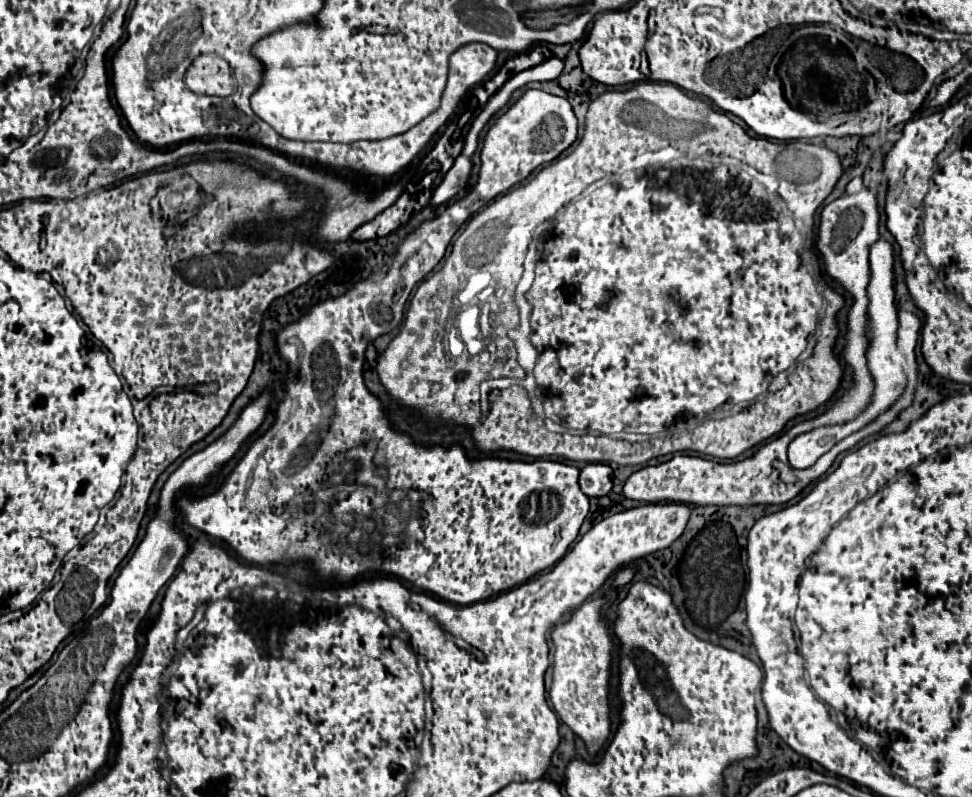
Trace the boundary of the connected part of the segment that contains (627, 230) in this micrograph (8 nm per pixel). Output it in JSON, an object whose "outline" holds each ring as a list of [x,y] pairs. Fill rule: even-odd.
{"outline":[[[638,82],[638,83],[636,83],[636,84],[634,84],[634,85],[633,85],[633,86],[632,86],[632,88],[630,88],[630,90],[626,90],[626,92],[616,92],[616,90],[612,90],[612,92],[606,92],[606,94],[602,94],[602,96],[598,96],[598,98],[596,98],[596,100],[594,100],[594,102],[592,102],[592,104],[590,104],[590,108],[588,108],[588,114],[586,114],[586,128],[584,128],[584,136],[582,136],[582,138],[580,138],[580,140],[578,140],[578,144],[576,144],[576,148],[574,148],[574,150],[572,150],[572,152],[570,152],[570,154],[568,154],[568,156],[560,156],[560,158],[556,158],[556,160],[554,160],[554,162],[550,162],[550,164],[548,164],[548,166],[546,166],[546,168],[542,168],[542,170],[540,170],[540,172],[538,172],[538,174],[536,174],[536,176],[534,176],[534,178],[530,178],[530,180],[528,180],[528,182],[526,182],[526,184],[524,184],[524,186],[520,186],[520,188],[514,188],[514,190],[510,190],[510,192],[506,192],[506,194],[504,194],[504,196],[500,196],[500,198],[496,198],[496,200],[494,200],[494,202],[492,202],[492,204],[490,204],[490,206],[488,206],[488,208],[484,208],[484,210],[482,210],[482,212],[477,212],[477,213],[476,213],[476,215],[474,215],[474,216],[473,216],[473,217],[472,217],[472,218],[471,218],[471,220],[470,220],[470,221],[468,221],[468,222],[467,222],[467,224],[466,224],[466,230],[464,230],[464,232],[462,232],[462,234],[459,234],[459,236],[457,236],[457,238],[456,238],[456,239],[455,239],[455,241],[454,241],[454,242],[453,242],[453,246],[452,246],[452,251],[451,251],[451,253],[450,253],[450,255],[449,255],[449,256],[448,256],[448,257],[447,257],[447,258],[445,258],[445,261],[444,261],[444,266],[442,266],[442,268],[440,268],[440,270],[436,270],[436,272],[432,272],[432,274],[430,274],[430,276],[428,276],[428,278],[426,278],[426,280],[424,280],[424,282],[422,282],[422,284],[420,284],[420,288],[418,288],[418,290],[416,290],[416,294],[414,294],[414,298],[412,298],[412,302],[410,302],[410,308],[408,308],[408,312],[406,312],[406,322],[404,322],[404,326],[402,326],[402,330],[400,330],[400,334],[398,334],[398,336],[396,336],[396,338],[394,338],[394,340],[392,340],[392,342],[390,342],[390,344],[388,344],[388,348],[386,348],[386,352],[384,352],[384,354],[382,354],[382,356],[380,356],[380,358],[378,358],[378,366],[376,366],[376,372],[378,372],[378,378],[380,378],[380,382],[382,382],[382,386],[384,386],[384,388],[386,388],[386,392],[388,392],[388,394],[390,394],[390,396],[392,396],[392,400],[394,400],[394,402],[396,402],[396,404],[400,404],[400,406],[406,406],[406,408],[410,408],[410,410],[412,410],[412,412],[414,412],[414,416],[416,416],[416,418],[418,418],[418,422],[430,422],[430,424],[434,424],[434,426],[440,426],[440,424],[442,424],[442,426],[444,426],[444,424],[464,424],[464,426],[470,426],[470,428],[474,428],[474,430],[472,430],[472,440],[474,440],[474,444],[476,444],[476,448],[478,448],[478,450],[482,450],[482,452],[496,452],[496,450],[512,450],[512,452],[518,452],[518,454],[526,454],[526,456],[528,456],[528,455],[529,455],[529,456],[531,456],[531,457],[533,457],[533,458],[535,458],[535,459],[538,459],[538,458],[547,458],[547,459],[548,459],[548,458],[564,458],[564,460],[572,460],[572,462],[606,462],[606,464],[612,464],[612,462],[616,462],[616,464],[644,464],[644,462],[648,462],[648,460],[652,460],[652,458],[654,458],[654,456],[656,456],[656,458],[658,458],[658,456],[664,456],[664,454],[674,454],[674,452],[684,452],[684,450],[692,450],[692,452],[700,452],[700,454],[706,454],[706,456],[714,456],[714,458],[720,458],[720,460],[736,460],[736,458],[738,458],[738,456],[740,456],[740,454],[744,454],[744,452],[746,452],[746,450],[750,450],[750,448],[754,448],[754,446],[756,446],[756,444],[760,444],[760,442],[764,442],[764,440],[768,440],[768,438],[772,438],[772,436],[776,436],[776,434],[778,434],[778,432],[780,432],[780,430],[782,430],[782,428],[784,428],[784,426],[786,426],[786,422],[788,422],[788,420],[792,420],[792,418],[796,418],[796,416],[802,416],[802,414],[808,414],[808,412],[814,412],[814,410],[818,410],[818,408],[822,408],[822,406],[826,406],[826,404],[828,404],[828,402],[830,402],[830,398],[832,398],[832,396],[834,396],[834,392],[836,392],[836,390],[838,390],[838,388],[840,388],[840,382],[842,382],[842,376],[844,376],[844,368],[842,368],[842,364],[840,364],[840,360],[838,360],[838,358],[836,358],[836,354],[834,354],[834,344],[836,344],[836,338],[838,338],[838,322],[836,322],[836,314],[838,314],[838,312],[840,312],[840,308],[842,308],[842,306],[844,306],[844,298],[842,298],[842,296],[840,296],[840,294],[838,294],[838,293],[837,293],[837,292],[836,292],[836,291],[835,291],[835,290],[834,290],[834,289],[833,289],[833,288],[831,288],[831,287],[830,287],[830,286],[826,286],[826,287],[825,287],[825,283],[819,283],[819,282],[818,282],[818,280],[817,280],[817,276],[818,276],[818,275],[817,275],[817,274],[816,274],[816,272],[815,272],[815,271],[816,271],[816,270],[817,270],[817,269],[816,269],[816,267],[812,267],[812,266],[817,266],[817,263],[818,263],[818,261],[809,261],[809,260],[816,260],[816,259],[817,259],[817,256],[816,256],[816,255],[814,255],[814,254],[815,254],[815,253],[814,253],[814,249],[813,249],[813,244],[814,244],[814,240],[815,240],[815,223],[814,223],[814,214],[816,214],[816,210],[818,210],[818,208],[820,208],[820,206],[822,206],[822,202],[824,202],[824,200],[826,200],[826,198],[828,198],[828,196],[830,196],[830,192],[832,192],[832,190],[834,190],[834,186],[836,186],[836,182],[838,182],[838,180],[840,180],[840,176],[842,176],[842,174],[844,174],[844,170],[842,170],[842,164],[840,164],[840,158],[838,158],[838,154],[836,154],[836,152],[834,152],[834,150],[830,150],[830,148],[826,148],[826,146],[818,146],[818,144],[811,144],[811,143],[808,143],[808,142],[806,142],[806,141],[804,141],[804,140],[796,140],[796,141],[789,141],[789,142],[788,142],[788,143],[785,143],[785,142],[781,142],[781,143],[776,143],[776,141],[772,141],[772,140],[766,140],[766,138],[752,138],[752,136],[748,136],[748,134],[746,134],[746,132],[744,132],[744,128],[742,128],[742,126],[738,126],[738,124],[734,124],[734,122],[732,122],[732,120],[731,120],[731,119],[730,119],[730,118],[729,118],[729,117],[728,117],[728,116],[726,116],[726,114],[722,114],[722,112],[716,112],[716,110],[714,110],[714,108],[712,108],[712,106],[710,106],[710,104],[706,104],[706,102],[704,102],[704,101],[703,101],[703,100],[701,100],[701,99],[699,99],[699,98],[698,98],[698,97],[697,97],[697,96],[694,96],[694,95],[690,95],[690,94],[689,94],[689,93],[688,93],[688,92],[685,92],[685,90],[682,90],[682,88],[678,88],[678,86],[674,86],[674,84],[668,84],[668,83],[663,83],[663,82]],[[691,167],[692,167],[692,170],[700,170],[700,171],[706,171],[706,170],[707,170],[707,171],[710,171],[710,170],[711,170],[711,171],[710,171],[710,172],[709,172],[709,176],[710,176],[710,178],[680,178],[680,174],[683,174],[683,170],[684,170],[684,172],[685,172],[685,171],[686,171],[686,174],[687,174],[687,173],[689,173],[689,172],[690,172],[690,168],[691,168]],[[745,170],[746,170],[746,173],[748,173],[748,175],[749,175],[749,176],[750,176],[750,178],[743,178],[743,177],[744,177],[744,176],[743,176],[743,175],[744,175],[744,174],[743,174],[743,173],[744,173],[744,171],[745,171]],[[528,258],[534,258],[534,274],[536,274],[536,278],[534,278],[534,284],[532,284],[532,288],[530,288],[530,290],[528,290],[528,292],[526,292],[526,294],[524,294],[524,298],[526,298],[526,300],[528,300],[528,302],[530,302],[530,306],[532,306],[532,316],[530,316],[530,326],[532,326],[532,332],[530,332],[530,342],[532,342],[532,346],[536,346],[536,350],[538,350],[538,360],[536,360],[536,366],[534,366],[534,370],[532,370],[532,374],[534,374],[534,378],[536,378],[536,384],[537,384],[537,385],[538,385],[538,389],[537,389],[537,390],[535,390],[535,393],[536,393],[536,395],[538,395],[538,396],[539,396],[539,393],[540,393],[540,394],[541,394],[541,395],[543,395],[543,396],[544,396],[544,394],[546,394],[546,395],[545,395],[545,396],[544,396],[544,398],[541,398],[541,399],[542,399],[542,400],[543,400],[543,402],[542,402],[542,408],[544,408],[544,416],[546,416],[546,418],[550,418],[550,420],[552,420],[552,422],[560,422],[560,424],[562,424],[562,426],[566,426],[566,428],[568,428],[568,430],[569,430],[569,433],[571,433],[571,434],[564,434],[564,433],[562,433],[562,434],[554,434],[554,432],[548,432],[548,430],[546,430],[546,428],[544,428],[544,423],[543,423],[543,421],[542,421],[542,420],[541,420],[541,418],[538,418],[538,417],[537,417],[537,416],[535,416],[535,415],[534,415],[534,412],[533,412],[533,409],[532,409],[532,405],[531,405],[531,401],[530,401],[530,399],[529,399],[529,395],[528,395],[528,392],[526,392],[526,390],[524,390],[524,388],[522,388],[522,386],[518,386],[518,384],[516,384],[516,386],[510,386],[510,388],[507,388],[507,389],[504,389],[504,390],[494,390],[494,391],[492,391],[492,392],[491,392],[491,393],[490,393],[490,395],[489,395],[489,402],[490,402],[490,410],[489,410],[489,412],[488,412],[488,414],[486,414],[486,416],[483,416],[483,415],[482,415],[482,413],[481,413],[481,408],[480,408],[480,400],[478,400],[478,394],[480,394],[480,392],[478,392],[478,384],[480,384],[480,382],[482,382],[482,380],[487,380],[487,379],[495,379],[495,378],[500,378],[500,376],[512,376],[512,378],[522,378],[522,376],[524,376],[524,370],[522,370],[522,368],[520,368],[520,366],[518,366],[518,362],[516,362],[516,352],[514,352],[514,348],[510,348],[510,340],[508,340],[508,336],[506,336],[506,333],[508,333],[508,332],[509,332],[509,331],[510,331],[510,330],[512,330],[512,329],[514,329],[514,328],[517,328],[517,327],[518,327],[518,326],[519,326],[519,325],[520,325],[520,322],[519,322],[519,312],[518,312],[518,309],[517,309],[517,308],[516,308],[516,305],[514,305],[514,294],[515,294],[515,290],[516,290],[516,286],[517,286],[517,285],[518,285],[518,282],[520,282],[520,278],[522,278],[522,274],[524,274],[524,262],[526,262],[526,260],[528,260]],[[816,327],[817,327],[817,330],[820,330],[820,331],[821,331],[821,334],[822,334],[822,336],[820,336],[820,338],[818,338],[818,344],[816,344],[816,348],[814,348],[814,354],[812,354],[812,358],[810,358],[810,357],[811,357],[811,354],[802,354],[802,352],[804,352],[804,350],[806,350],[806,346],[808,346],[808,338],[810,338],[810,336],[814,336],[814,332],[816,332]],[[798,356],[800,356],[800,357],[799,357],[799,358],[800,358],[800,359],[801,359],[801,361],[803,361],[803,360],[805,360],[805,359],[808,359],[808,358],[810,358],[810,360],[806,360],[806,362],[802,362],[802,364],[800,364],[800,366],[798,366],[798,370],[796,370],[796,372],[794,372],[794,374],[792,374],[792,378],[790,378],[790,384],[788,384],[788,386],[786,386],[786,384],[787,384],[787,383],[788,383],[788,378],[789,378],[789,376],[790,376],[790,375],[791,375],[791,373],[792,373],[792,372],[793,372],[793,371],[794,371],[794,370],[795,370],[795,369],[796,369],[796,367],[795,367],[795,366],[794,366],[794,364],[796,364],[796,360],[798,360]],[[758,396],[760,396],[760,398],[762,398],[762,400],[758,400],[758,402],[756,402],[756,404],[754,404],[754,406],[752,406],[752,408],[750,408],[750,410],[746,410],[746,412],[740,412],[740,414],[734,414],[734,416],[728,416],[728,418],[722,418],[722,420],[714,420],[714,419],[713,419],[713,414],[712,414],[712,413],[713,413],[713,412],[714,412],[714,410],[716,410],[716,408],[720,408],[720,406],[722,406],[722,404],[726,404],[726,402],[732,402],[732,404],[740,404],[740,402],[754,402],[754,400],[756,400],[756,398],[758,398]],[[678,427],[684,427],[684,428],[685,428],[685,429],[689,429],[689,430],[690,430],[690,432],[682,432],[682,434],[676,434],[676,438],[672,438],[672,436],[673,436],[673,435],[672,435],[672,433],[673,433],[673,429],[678,429]],[[638,434],[643,434],[643,435],[648,435],[648,436],[656,436],[656,437],[668,437],[668,438],[664,438],[664,440],[662,440],[662,438],[658,438],[658,440],[648,440],[648,442],[638,442]]]}

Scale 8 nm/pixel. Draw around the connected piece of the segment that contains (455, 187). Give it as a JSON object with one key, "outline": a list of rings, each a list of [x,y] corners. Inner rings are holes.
{"outline":[[[458,156],[454,166],[448,170],[446,178],[442,180],[442,184],[434,190],[430,204],[432,206],[440,206],[440,204],[448,202],[450,198],[454,198],[468,184],[470,174],[472,174],[472,158]]]}

